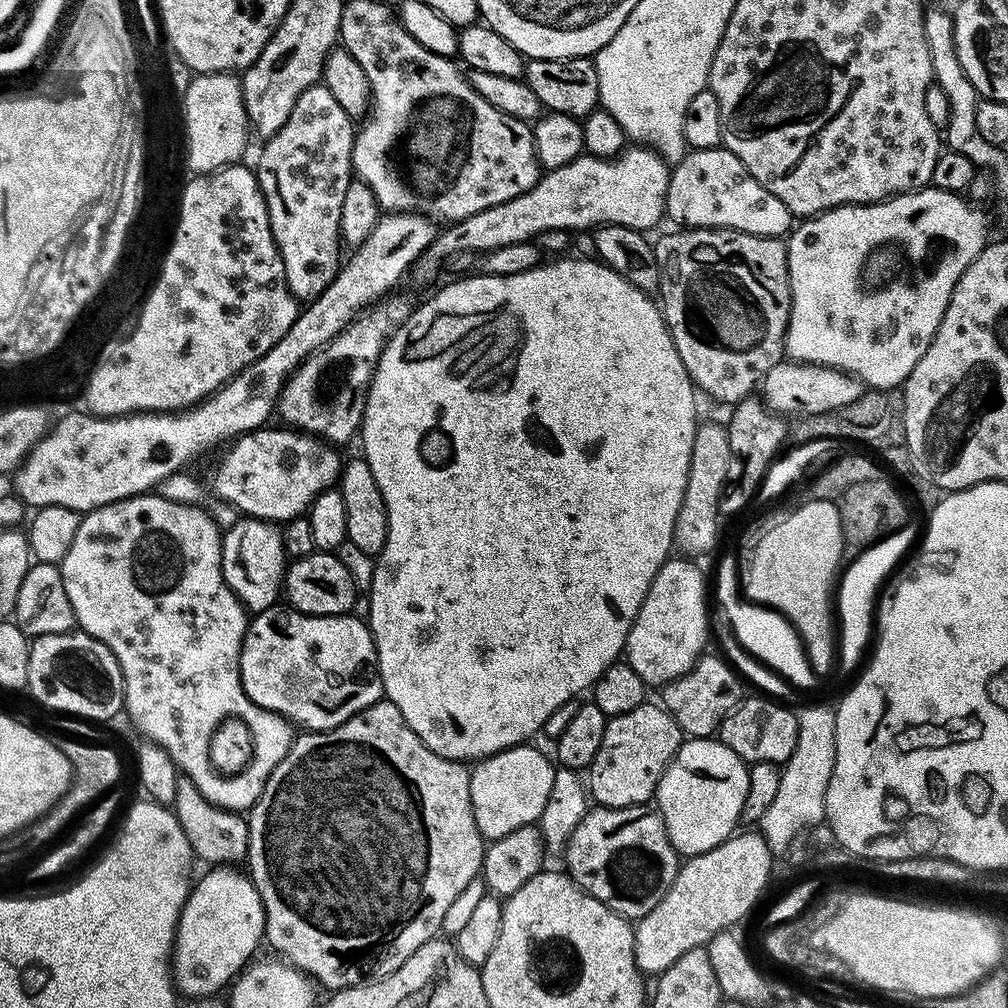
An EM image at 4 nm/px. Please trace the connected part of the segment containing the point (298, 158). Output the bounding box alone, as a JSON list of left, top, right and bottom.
[254,82,354,302]

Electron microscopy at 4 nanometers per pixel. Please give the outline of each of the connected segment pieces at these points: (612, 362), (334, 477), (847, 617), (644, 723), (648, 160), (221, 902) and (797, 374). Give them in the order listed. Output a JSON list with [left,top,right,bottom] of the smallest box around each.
[[358,258,698,762],[210,426,342,522],[840,534,912,665],[586,702,681,808],[410,146,670,284],[170,866,264,998],[762,358,866,418]]

